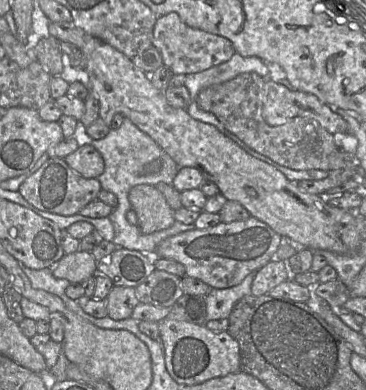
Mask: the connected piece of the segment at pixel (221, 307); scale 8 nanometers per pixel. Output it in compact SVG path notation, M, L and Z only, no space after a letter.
M255 272L249 274L239 285L230 288L211 288L205 296L207 304L206 320L228 318L237 301L251 294L254 276Z

